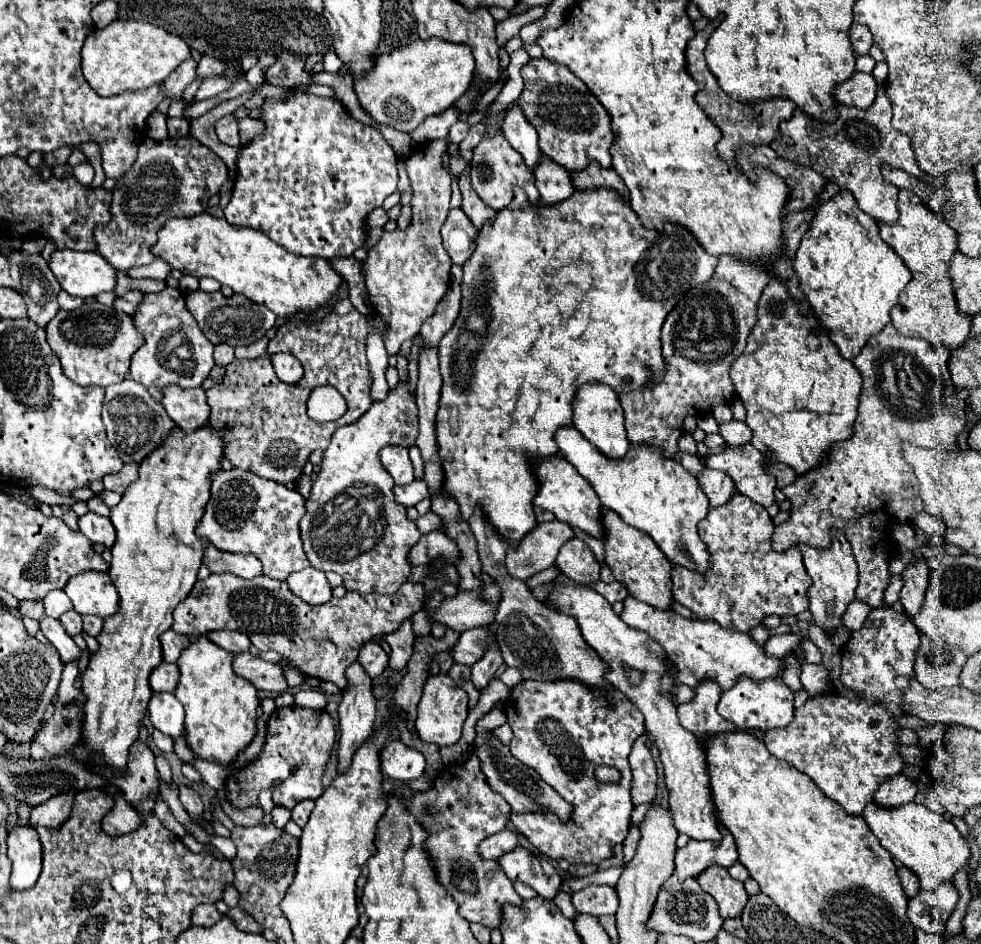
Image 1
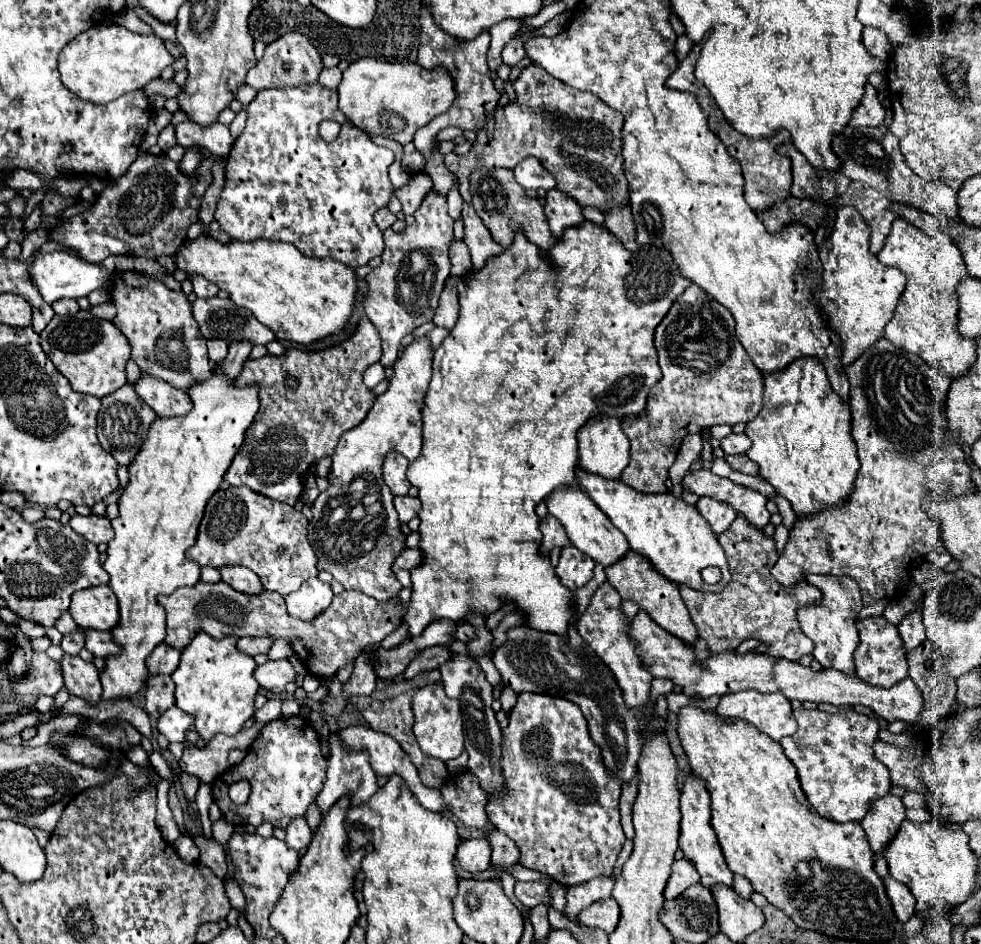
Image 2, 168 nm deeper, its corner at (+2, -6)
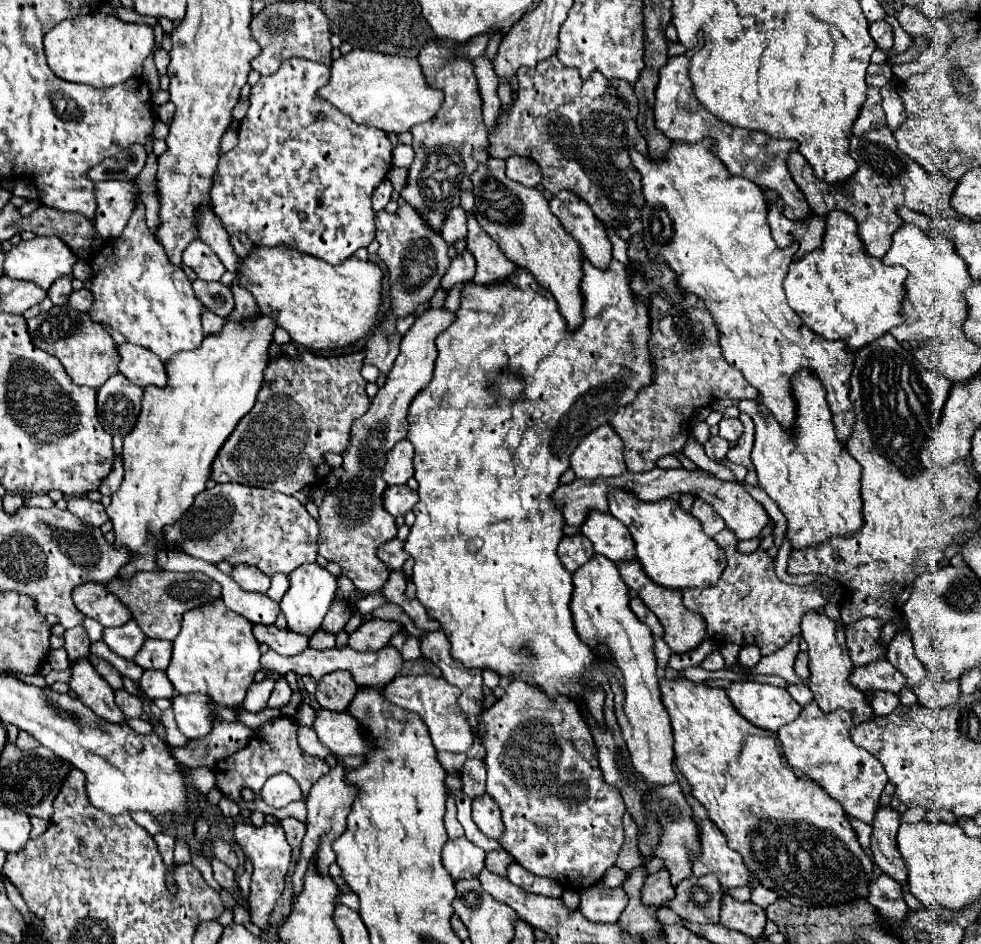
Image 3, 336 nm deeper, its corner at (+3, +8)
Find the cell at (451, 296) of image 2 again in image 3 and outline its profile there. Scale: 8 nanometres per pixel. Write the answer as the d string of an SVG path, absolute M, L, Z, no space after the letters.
M464 250L450 262L450 268L446 270L446 274L442 278L442 288L450 290L454 284L466 282L466 280L474 278L474 272L476 272L476 260L472 258L470 250Z

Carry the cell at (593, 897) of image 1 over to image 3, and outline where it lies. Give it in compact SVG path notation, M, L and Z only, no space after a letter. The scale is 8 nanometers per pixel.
M600 882L582 890L580 898L580 912L592 922L618 922L628 904L628 894L622 888L608 888Z

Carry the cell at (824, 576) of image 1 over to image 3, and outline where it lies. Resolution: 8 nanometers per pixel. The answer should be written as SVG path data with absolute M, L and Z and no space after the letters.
M810 612L802 620L802 636L808 644L808 666L810 666L810 678L808 686L814 694L816 704L820 706L822 712L832 712L836 708L846 708L852 712L852 722L862 724L868 720L874 720L874 712L870 704L866 702L866 696L856 690L848 676L854 670L854 664L850 660L846 640L844 640L844 626L840 622L834 622L826 618L822 612Z

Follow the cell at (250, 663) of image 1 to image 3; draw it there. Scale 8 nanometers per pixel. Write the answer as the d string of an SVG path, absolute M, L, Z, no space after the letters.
M384 646L376 652L356 652L352 648L328 648L328 650L314 650L314 648L306 648L302 654L298 656L280 656L276 654L274 650L268 650L266 654L262 654L260 658L262 662L262 668L266 668L268 672L274 672L274 674L288 674L288 672L296 672L298 676L312 676L316 682L324 676L324 674L330 674L330 672L336 672L336 670L346 670L352 674L354 682L360 684L360 686L386 686L388 682L392 682L400 670L402 670L402 654L394 648L394 646Z

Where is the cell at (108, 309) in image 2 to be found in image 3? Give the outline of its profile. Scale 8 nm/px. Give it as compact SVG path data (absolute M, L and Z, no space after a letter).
M84 288L78 292L72 292L68 298L68 306L78 312L86 312L92 306L92 292L84 290Z

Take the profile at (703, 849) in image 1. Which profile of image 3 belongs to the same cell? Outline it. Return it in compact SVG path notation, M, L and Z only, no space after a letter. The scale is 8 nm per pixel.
M666 870L650 874L642 886L642 904L644 906L662 906L664 902L674 898L674 888L670 884L670 876Z

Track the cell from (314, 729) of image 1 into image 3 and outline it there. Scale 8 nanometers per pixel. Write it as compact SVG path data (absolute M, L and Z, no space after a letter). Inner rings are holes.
M280 716L280 718L274 718L274 720L268 722L268 724L264 724L264 726L256 732L252 746L254 746L254 748L252 748L254 752L250 754L250 758L248 758L248 756L234 754L230 760L224 758L222 762L216 764L214 772L216 772L216 786L218 786L218 790L220 790L224 796L228 796L228 798L232 798L234 802L238 802L240 808L260 810L260 812L264 812L264 814L272 814L272 816L278 818L278 820L292 816L292 818L296 818L296 820L300 820L300 822L306 822L306 796L308 796L310 788L314 786L314 782L318 782L324 774L328 774L328 770L330 770L328 764L326 764L324 760L310 758L310 756L302 754L302 750L300 750L298 744L296 744L296 724L294 724L290 718L282 718L282 716ZM280 772L290 774L290 776L298 782L298 786L300 786L304 798L298 800L298 802L294 802L294 804L290 804L290 806L286 806L286 808L274 810L274 808L270 808L270 806L260 798L260 790L262 790L264 782L266 782L272 774L280 774ZM242 788L250 788L250 790L254 792L254 800L252 800L252 802L244 802L244 800L242 800L242 796L240 796L240 790L242 790Z

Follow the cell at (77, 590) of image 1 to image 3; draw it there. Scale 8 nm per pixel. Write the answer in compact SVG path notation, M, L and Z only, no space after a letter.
M82 584L74 590L72 598L84 616L96 618L104 628L122 626L132 618L128 608L106 590L106 584Z

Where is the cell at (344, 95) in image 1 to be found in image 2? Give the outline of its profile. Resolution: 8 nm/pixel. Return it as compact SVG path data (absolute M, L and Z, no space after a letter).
M335 66L335 68L325 68L317 80L321 86L327 86L331 90L337 90L339 88L339 82L341 82L341 70Z

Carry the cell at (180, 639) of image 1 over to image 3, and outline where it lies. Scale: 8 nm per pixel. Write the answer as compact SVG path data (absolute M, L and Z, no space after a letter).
M148 638L142 650L134 656L134 662L144 670L166 670L172 658L172 642Z

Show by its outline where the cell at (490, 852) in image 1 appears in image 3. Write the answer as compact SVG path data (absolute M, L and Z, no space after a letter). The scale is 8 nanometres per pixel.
M464 836L454 838L442 848L442 864L454 880L476 878L484 868L484 850Z

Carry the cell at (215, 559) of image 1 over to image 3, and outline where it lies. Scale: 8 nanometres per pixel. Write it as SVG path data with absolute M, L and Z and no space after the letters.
M238 564L234 566L232 578L238 582L240 588L244 590L252 590L252 592L266 592L270 588L270 578L266 574L260 574L260 570L256 570L256 566L244 566Z

